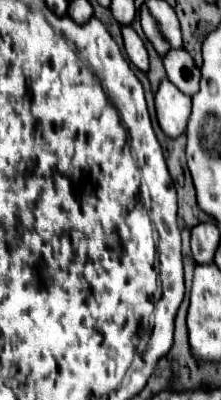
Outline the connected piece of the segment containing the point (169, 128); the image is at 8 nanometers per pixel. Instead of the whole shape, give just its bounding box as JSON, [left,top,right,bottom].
[154,79,192,139]

